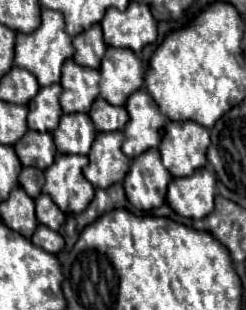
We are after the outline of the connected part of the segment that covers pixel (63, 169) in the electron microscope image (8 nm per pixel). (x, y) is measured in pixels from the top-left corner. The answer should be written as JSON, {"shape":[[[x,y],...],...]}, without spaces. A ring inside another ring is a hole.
{"shape":[[[58,154],[54,164],[44,170],[46,182],[42,192],[48,194],[64,214],[78,214],[86,210],[94,198],[94,186],[82,174],[86,162],[86,156]]]}

